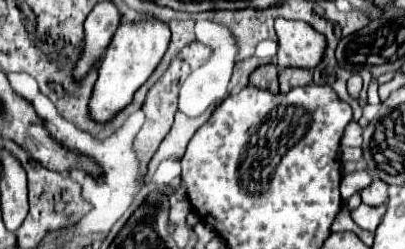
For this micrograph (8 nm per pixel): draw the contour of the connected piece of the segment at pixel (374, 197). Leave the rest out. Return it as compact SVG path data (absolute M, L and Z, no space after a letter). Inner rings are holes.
M379 178L373 180L371 186L367 186L365 190L361 190L363 204L369 204L369 206L381 206L381 204L385 204L387 202L387 188L389 186L383 180L379 180ZM367 194L369 194L369 198L367 198Z

